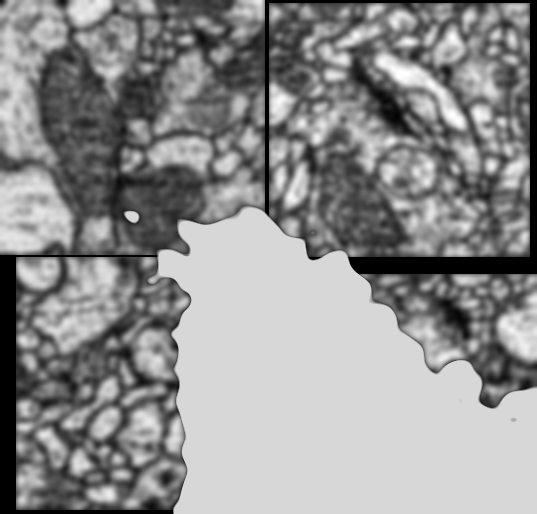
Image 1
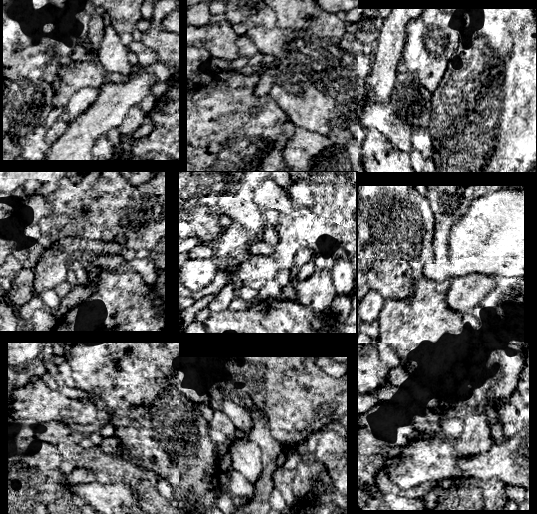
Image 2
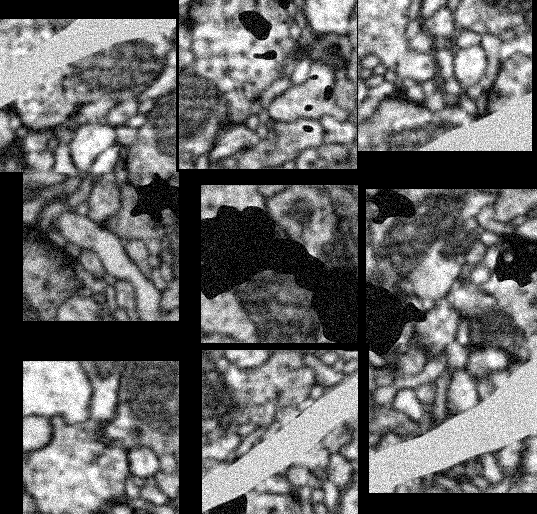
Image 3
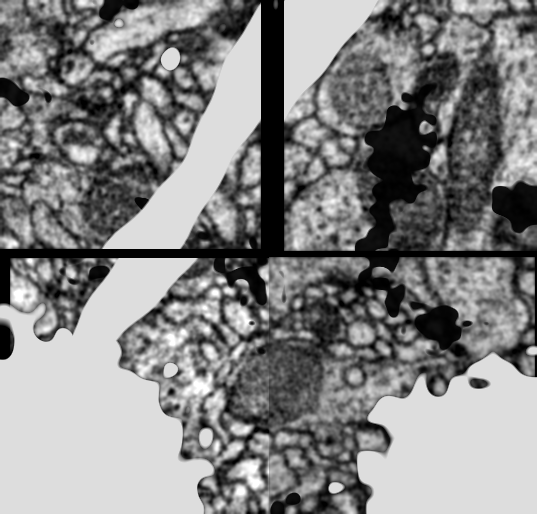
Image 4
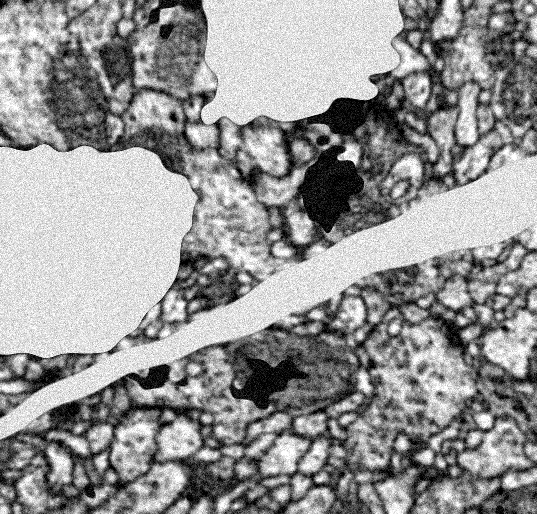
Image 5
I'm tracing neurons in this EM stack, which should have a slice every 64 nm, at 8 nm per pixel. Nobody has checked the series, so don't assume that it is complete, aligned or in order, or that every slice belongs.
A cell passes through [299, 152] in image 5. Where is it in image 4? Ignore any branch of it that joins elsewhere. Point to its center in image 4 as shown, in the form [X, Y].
[183, 121]

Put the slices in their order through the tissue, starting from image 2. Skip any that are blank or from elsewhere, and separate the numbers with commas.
2, 3, 1, 5, 4

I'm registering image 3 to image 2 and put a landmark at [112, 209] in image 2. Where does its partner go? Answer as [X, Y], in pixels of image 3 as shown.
[236, 389]

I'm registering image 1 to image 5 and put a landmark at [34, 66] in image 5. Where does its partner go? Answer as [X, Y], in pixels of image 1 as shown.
[32, 78]

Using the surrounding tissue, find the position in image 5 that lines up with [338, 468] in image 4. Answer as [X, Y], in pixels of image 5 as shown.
[224, 455]

